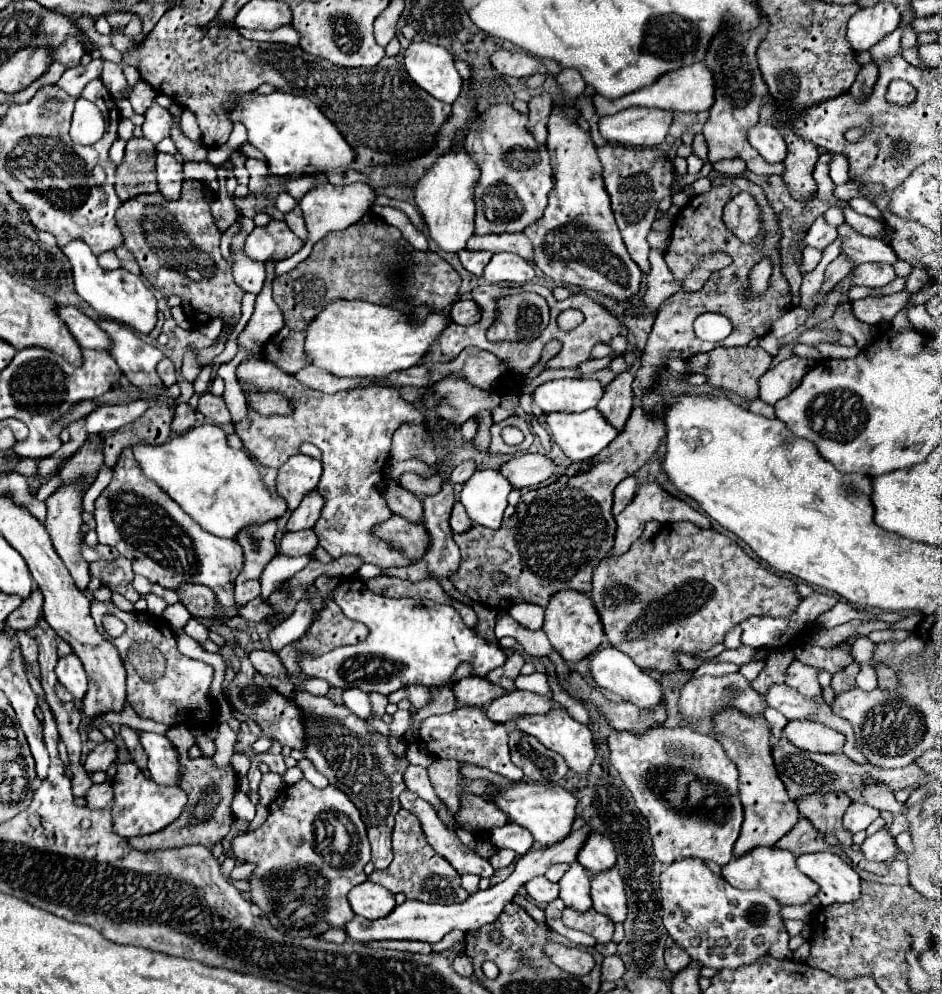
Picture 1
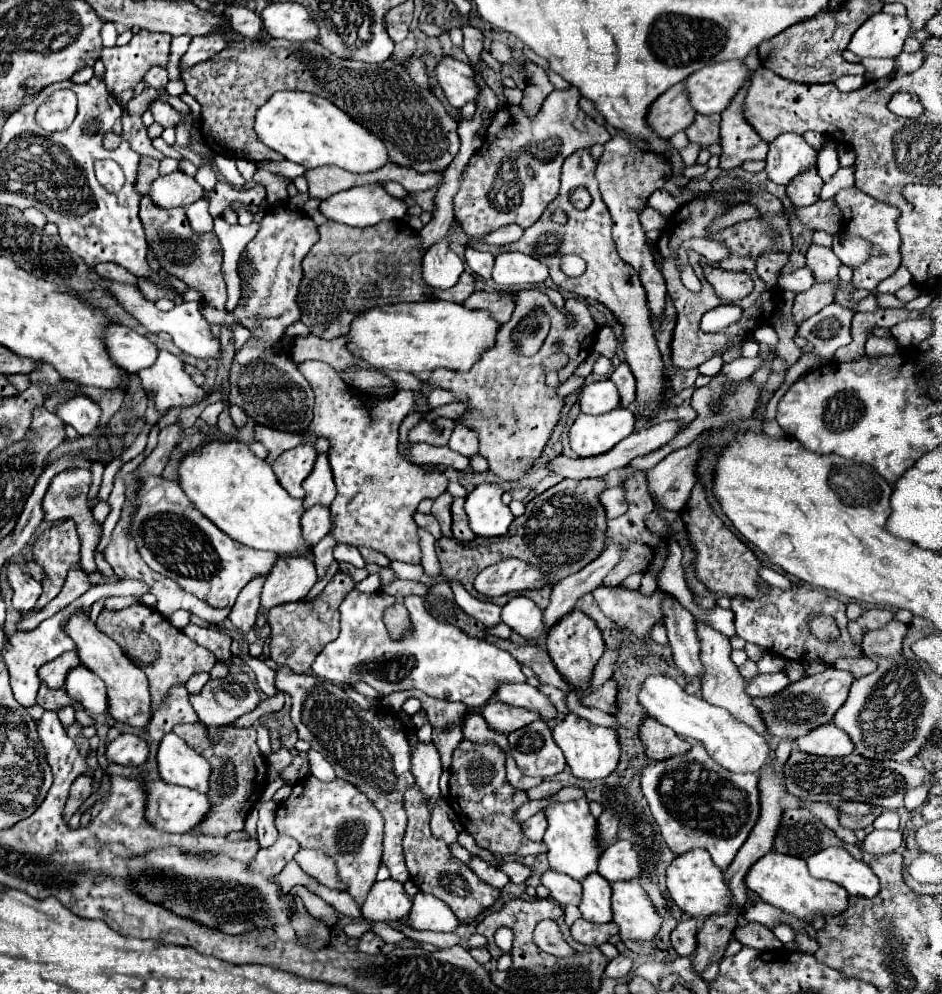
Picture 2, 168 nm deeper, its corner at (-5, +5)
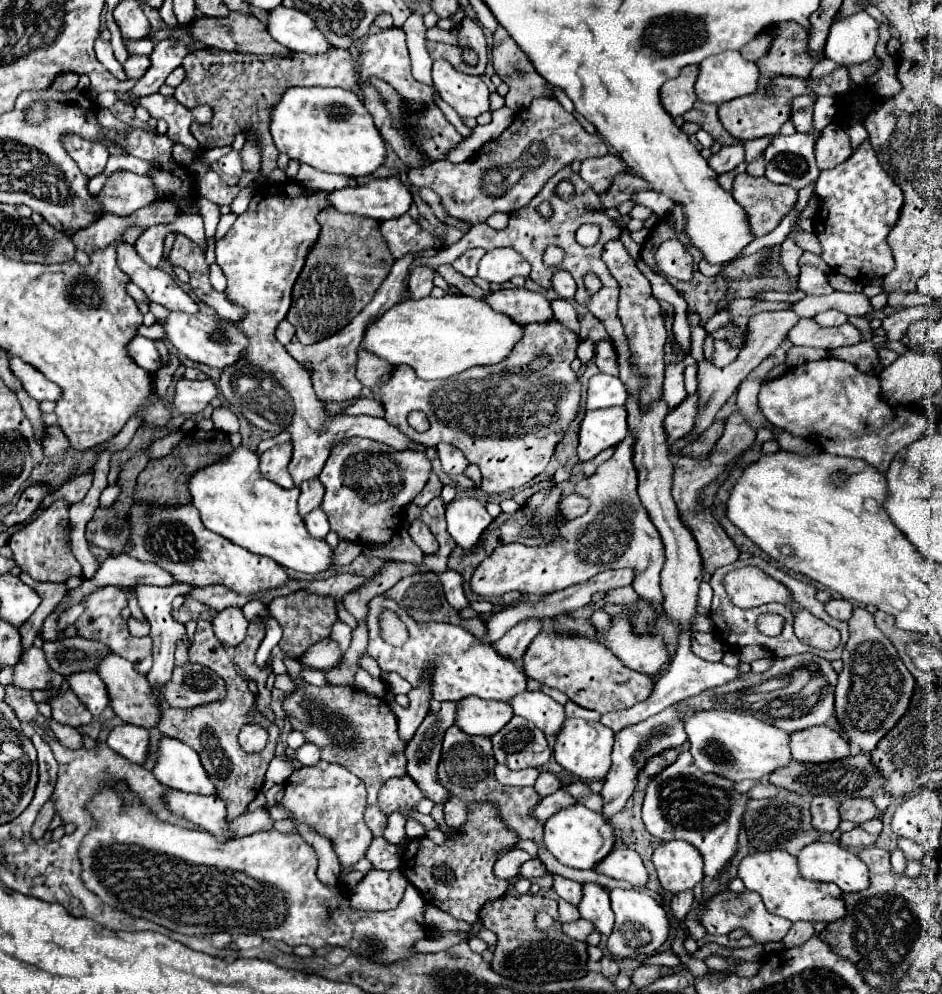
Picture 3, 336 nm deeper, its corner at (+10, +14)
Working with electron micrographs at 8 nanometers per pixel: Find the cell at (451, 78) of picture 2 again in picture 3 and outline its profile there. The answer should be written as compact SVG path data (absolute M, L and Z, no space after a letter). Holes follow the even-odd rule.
M448 60L432 64L432 80L440 98L460 116L476 118L488 110L488 86L480 76L458 72Z

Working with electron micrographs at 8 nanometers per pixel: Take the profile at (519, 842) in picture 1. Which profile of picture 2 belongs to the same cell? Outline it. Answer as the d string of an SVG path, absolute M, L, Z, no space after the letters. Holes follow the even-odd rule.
M539 811L535 813L531 819L527 819L527 823L523 823L523 833L531 839L531 841L541 841L547 829L547 819L545 815Z

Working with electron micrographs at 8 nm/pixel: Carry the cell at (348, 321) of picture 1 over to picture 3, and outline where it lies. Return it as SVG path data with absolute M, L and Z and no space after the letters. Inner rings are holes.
M442 296L404 300L386 310L378 320L366 326L362 348L390 362L392 366L412 366L424 380L450 378L472 366L496 364L506 358L520 340L522 326L508 316L494 312L484 300L472 296Z

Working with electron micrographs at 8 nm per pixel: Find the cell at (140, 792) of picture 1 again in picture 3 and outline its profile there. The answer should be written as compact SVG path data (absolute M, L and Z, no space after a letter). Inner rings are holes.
M168 788L162 800L172 814L186 818L216 836L224 836L228 832L224 802L216 796L200 796Z

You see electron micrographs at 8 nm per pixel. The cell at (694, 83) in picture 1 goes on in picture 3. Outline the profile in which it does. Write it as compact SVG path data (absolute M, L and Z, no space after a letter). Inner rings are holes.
M724 50L712 58L706 58L702 64L700 64L700 70L698 70L698 78L696 78L696 84L694 84L694 90L696 90L696 98L700 102L706 102L706 104L722 104L722 102L728 102L732 98L738 98L738 96L744 96L752 90L756 90L756 82L758 82L758 66L754 62L748 62L740 56L740 52L736 50Z

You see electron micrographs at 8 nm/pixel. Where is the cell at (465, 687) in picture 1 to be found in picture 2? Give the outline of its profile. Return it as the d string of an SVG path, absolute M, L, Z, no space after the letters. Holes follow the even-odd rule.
M503 683L499 691L495 693L495 699L515 705L515 707L531 709L537 715L541 715L541 719L545 721L559 717L555 705L539 689L531 687L529 683Z

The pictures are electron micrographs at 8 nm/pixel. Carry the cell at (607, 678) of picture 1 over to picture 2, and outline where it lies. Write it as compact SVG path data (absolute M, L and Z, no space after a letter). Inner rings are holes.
M663 675L647 677L647 681L639 691L639 703L653 719L671 727L677 735L687 739L697 739L707 749L707 753L727 771L759 773L771 757L773 749L763 735L755 733L745 723L739 723L729 711L715 707L701 697L687 695L671 677L663 677Z

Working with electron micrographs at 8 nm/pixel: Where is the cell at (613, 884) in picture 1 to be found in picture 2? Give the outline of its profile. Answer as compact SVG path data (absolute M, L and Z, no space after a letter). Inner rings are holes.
M619 881L619 883L613 883L611 887L613 887L613 921L619 925L621 941L633 953L655 955L659 951L655 937L661 929L663 919L655 911L651 899L647 897L647 893L643 893L643 887L637 881Z

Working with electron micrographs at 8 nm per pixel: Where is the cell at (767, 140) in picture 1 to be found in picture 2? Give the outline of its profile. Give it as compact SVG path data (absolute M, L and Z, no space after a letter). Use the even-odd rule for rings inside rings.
M783 133L769 145L765 171L773 183L787 185L807 167L817 167L817 151L801 135Z

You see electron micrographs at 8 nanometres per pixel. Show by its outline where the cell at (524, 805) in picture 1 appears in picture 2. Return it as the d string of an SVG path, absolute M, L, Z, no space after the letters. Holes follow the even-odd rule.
M587 799L569 801L569 803L553 803L545 809L545 813L547 813L549 827L543 841L549 847L547 857L549 857L551 869L565 873L577 881L583 881L587 875L595 873L603 845L597 833L597 819L591 815Z

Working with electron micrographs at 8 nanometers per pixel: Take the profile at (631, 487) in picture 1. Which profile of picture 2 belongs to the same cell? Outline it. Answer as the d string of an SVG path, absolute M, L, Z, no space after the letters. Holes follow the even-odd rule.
M621 485L603 491L601 503L607 509L607 519L615 519L615 517L619 517L619 515L623 515L627 511L627 503L625 503L623 487Z

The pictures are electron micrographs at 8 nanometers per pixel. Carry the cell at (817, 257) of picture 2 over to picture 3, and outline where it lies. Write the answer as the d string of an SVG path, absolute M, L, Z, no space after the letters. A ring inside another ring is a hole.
M810 264L800 266L800 280L798 280L798 288L806 294L830 294L834 292L834 288L828 284L828 276L820 270L814 268Z

